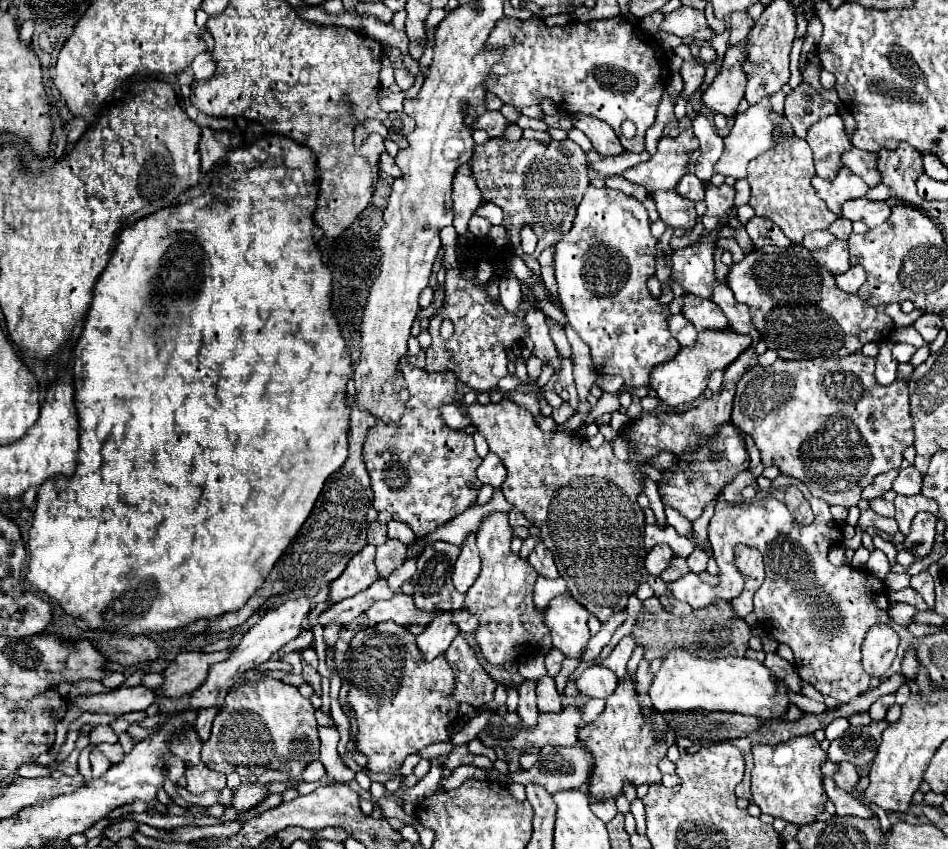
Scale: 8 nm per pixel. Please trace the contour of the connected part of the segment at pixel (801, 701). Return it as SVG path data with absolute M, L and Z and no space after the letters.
M790 689L787 690L787 696L791 703L796 704L806 713L820 714L829 709L824 703L812 700L802 693L794 693Z

